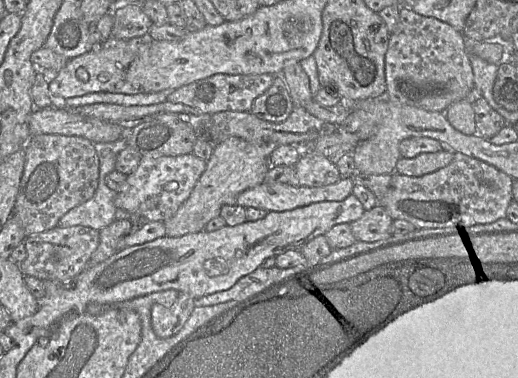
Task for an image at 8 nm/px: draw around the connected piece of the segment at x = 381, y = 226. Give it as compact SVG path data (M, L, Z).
M379 203L350 223L351 231L357 241L374 242L391 236L393 219Z

